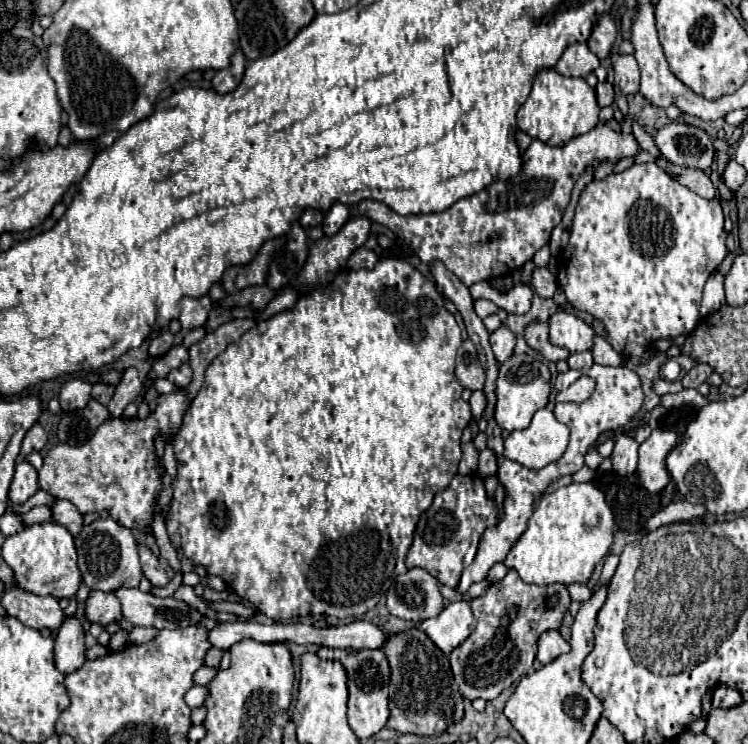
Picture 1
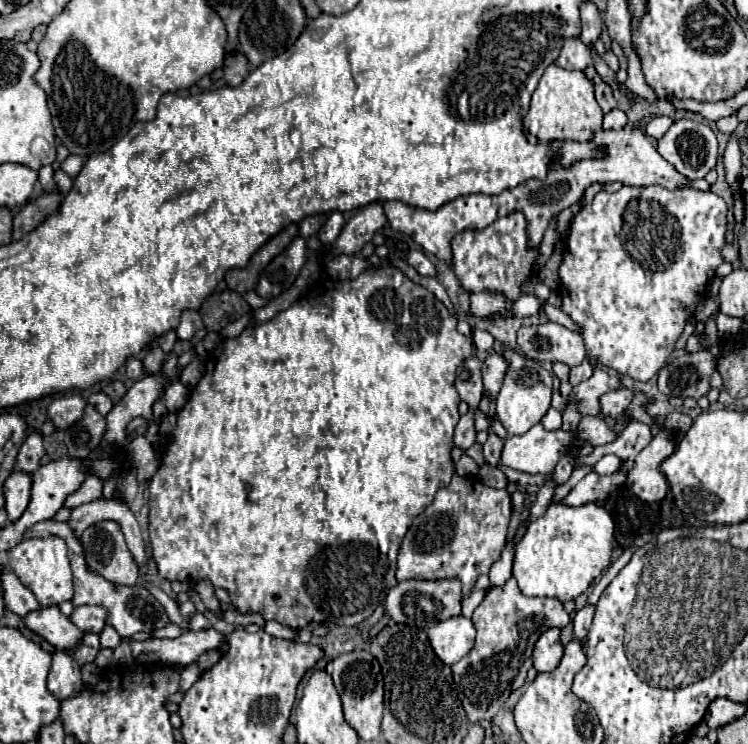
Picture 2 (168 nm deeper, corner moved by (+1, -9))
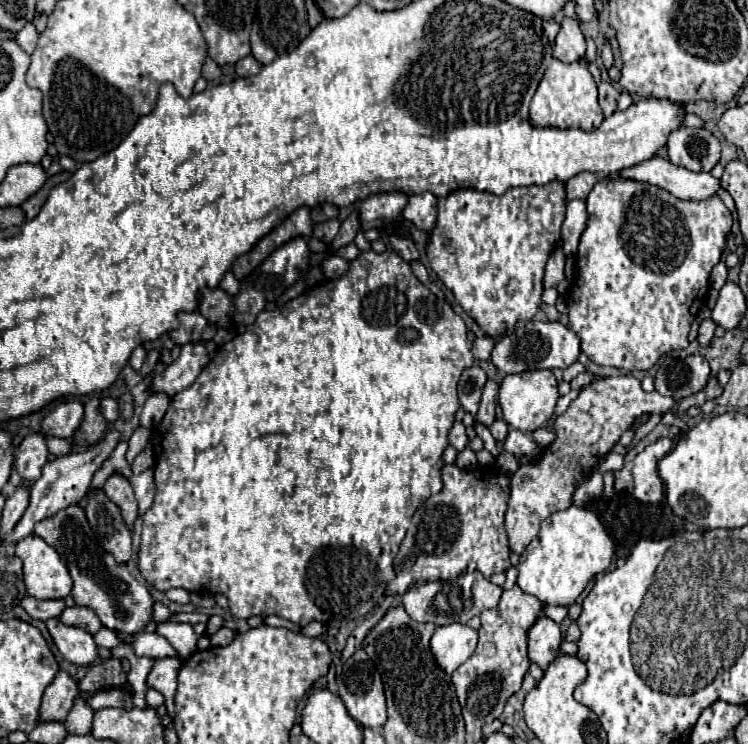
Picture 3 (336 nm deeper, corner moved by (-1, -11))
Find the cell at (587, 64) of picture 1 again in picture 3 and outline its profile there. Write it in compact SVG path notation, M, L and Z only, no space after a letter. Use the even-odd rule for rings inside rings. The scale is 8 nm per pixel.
M562 18L560 32L554 44L554 56L568 64L568 62L578 62L584 56L584 52L586 52L586 40L578 20Z

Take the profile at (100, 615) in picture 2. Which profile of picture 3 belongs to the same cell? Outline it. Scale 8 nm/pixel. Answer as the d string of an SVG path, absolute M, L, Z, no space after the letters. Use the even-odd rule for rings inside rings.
M74 606L74 608L66 608L60 614L60 620L66 626L78 626L90 634L96 634L102 628L102 622L98 620L98 616L90 610L90 608L82 608L82 606Z

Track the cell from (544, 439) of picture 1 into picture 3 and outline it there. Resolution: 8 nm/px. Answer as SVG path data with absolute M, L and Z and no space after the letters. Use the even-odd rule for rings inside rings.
M510 430L506 440L504 440L504 448L508 452L512 452L514 456L520 456L520 454L526 454L530 458L536 458L538 456L538 448L536 444L520 430Z

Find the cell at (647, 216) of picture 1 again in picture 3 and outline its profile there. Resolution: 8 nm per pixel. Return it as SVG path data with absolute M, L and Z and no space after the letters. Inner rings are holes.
M620 176L598 180L586 198L586 206L590 218L580 238L578 276L566 300L570 328L578 334L582 352L594 364L624 372L648 370L662 354L688 348L690 324L708 296L710 270L720 262L726 248L732 212L718 196L698 202L678 200L664 188Z

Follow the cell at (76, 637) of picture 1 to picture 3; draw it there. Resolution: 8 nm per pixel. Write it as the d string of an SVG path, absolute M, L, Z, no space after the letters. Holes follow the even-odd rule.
M58 672L52 684L44 690L40 722L64 722L78 694L78 684L66 672Z

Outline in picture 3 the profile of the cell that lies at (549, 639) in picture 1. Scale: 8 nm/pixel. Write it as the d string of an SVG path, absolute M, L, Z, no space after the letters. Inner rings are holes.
M540 616L528 630L528 658L546 668L558 656L560 642L560 626L548 616Z

